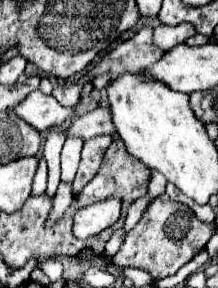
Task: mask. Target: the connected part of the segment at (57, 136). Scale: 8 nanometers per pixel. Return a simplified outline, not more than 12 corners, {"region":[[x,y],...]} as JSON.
{"region":[[54,128],[44,140],[48,160],[48,196],[60,184],[60,150],[64,128]]}

